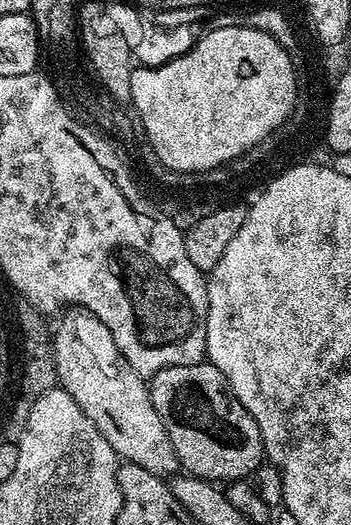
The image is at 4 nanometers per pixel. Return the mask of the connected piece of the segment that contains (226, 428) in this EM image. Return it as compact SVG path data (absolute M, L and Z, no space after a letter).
M204 362L193 366L162 368L150 377L149 387L153 410L161 414L161 422L169 434L169 442L173 442L173 450L184 473L212 482L234 482L250 477L250 472L259 463L264 463L261 430L257 430L257 422L253 422L249 410L245 410L245 406L241 406L241 402L231 393L230 384L217 366Z

